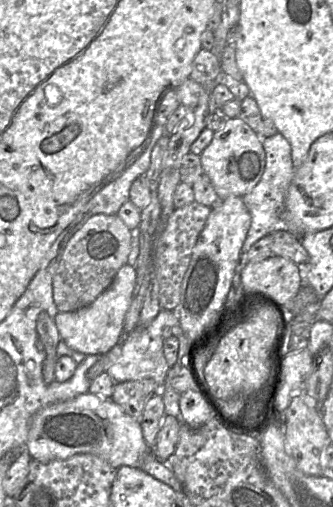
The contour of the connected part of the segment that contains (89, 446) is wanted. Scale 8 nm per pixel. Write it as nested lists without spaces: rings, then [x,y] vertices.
[[[87,392],[68,401],[38,411],[32,418],[26,449],[32,459],[63,460],[75,454],[100,456],[115,469],[126,465],[140,468],[151,449],[145,442],[138,420],[127,414],[111,398]]]

